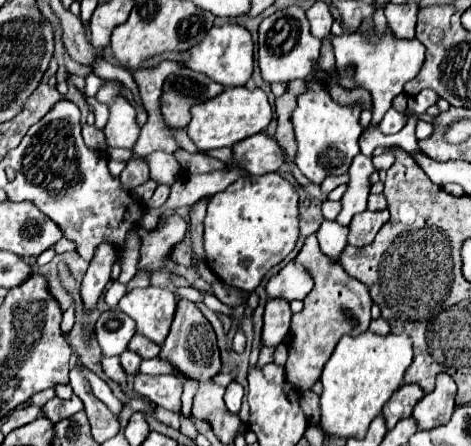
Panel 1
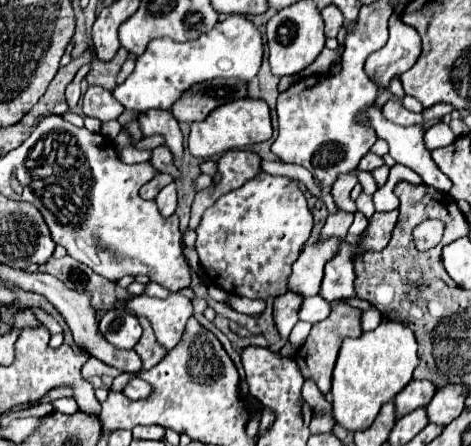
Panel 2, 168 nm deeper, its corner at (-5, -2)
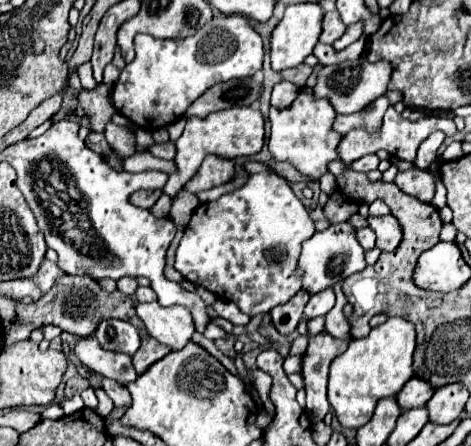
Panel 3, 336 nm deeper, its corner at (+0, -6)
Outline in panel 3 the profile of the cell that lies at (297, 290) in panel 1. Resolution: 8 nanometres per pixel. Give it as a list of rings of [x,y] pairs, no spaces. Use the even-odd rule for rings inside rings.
[[[343,222],[343,224],[333,224],[323,232],[315,232],[309,240],[305,240],[303,252],[297,262],[297,270],[303,274],[301,276],[303,290],[317,294],[317,292],[333,286],[337,280],[347,278],[355,272],[361,272],[367,266],[365,258],[363,258],[363,248],[357,242],[357,238],[353,236],[353,232],[355,232],[355,228],[349,226],[347,222]]]

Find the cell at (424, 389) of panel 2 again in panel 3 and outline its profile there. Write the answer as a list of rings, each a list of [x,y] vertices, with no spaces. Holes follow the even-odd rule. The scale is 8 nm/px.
[[[413,376],[397,394],[397,402],[401,406],[401,410],[413,410],[413,408],[421,408],[429,402],[429,398],[433,396],[433,386],[427,380],[421,380],[417,376]]]

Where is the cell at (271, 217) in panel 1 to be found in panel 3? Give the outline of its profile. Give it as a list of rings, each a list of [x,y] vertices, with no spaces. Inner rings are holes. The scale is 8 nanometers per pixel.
[[[251,174],[247,184],[235,192],[223,194],[215,202],[201,204],[185,228],[183,240],[175,254],[175,270],[179,270],[185,280],[207,288],[223,300],[235,302],[241,312],[255,316],[265,314],[271,308],[285,304],[293,294],[301,290],[301,274],[297,274],[297,258],[301,254],[301,244],[315,232],[309,212],[301,200],[293,194],[287,180],[277,174]]]

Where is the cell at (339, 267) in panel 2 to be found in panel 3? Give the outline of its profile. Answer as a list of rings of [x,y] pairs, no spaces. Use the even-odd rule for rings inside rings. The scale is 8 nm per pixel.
[[[325,288],[323,292],[317,292],[311,296],[311,300],[305,306],[303,318],[309,320],[315,316],[325,316],[333,306],[335,306],[335,292],[333,292],[333,288]]]

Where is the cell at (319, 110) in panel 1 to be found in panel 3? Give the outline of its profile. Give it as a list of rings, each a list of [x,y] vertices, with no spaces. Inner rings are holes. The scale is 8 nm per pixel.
[[[301,88],[299,96],[293,100],[289,108],[273,108],[269,110],[271,120],[271,136],[269,136],[269,152],[275,162],[289,162],[309,180],[319,182],[319,178],[327,172],[329,162],[341,160],[337,146],[341,142],[341,134],[333,130],[333,120],[337,112],[331,106],[329,98],[315,98],[313,88]]]

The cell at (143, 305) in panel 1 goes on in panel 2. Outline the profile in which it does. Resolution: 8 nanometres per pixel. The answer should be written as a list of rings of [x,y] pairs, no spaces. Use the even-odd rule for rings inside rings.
[[[170,294],[168,298],[136,296],[128,302],[128,308],[132,314],[150,320],[158,342],[166,350],[172,350],[178,344],[186,322],[192,316],[192,302],[182,294]]]

